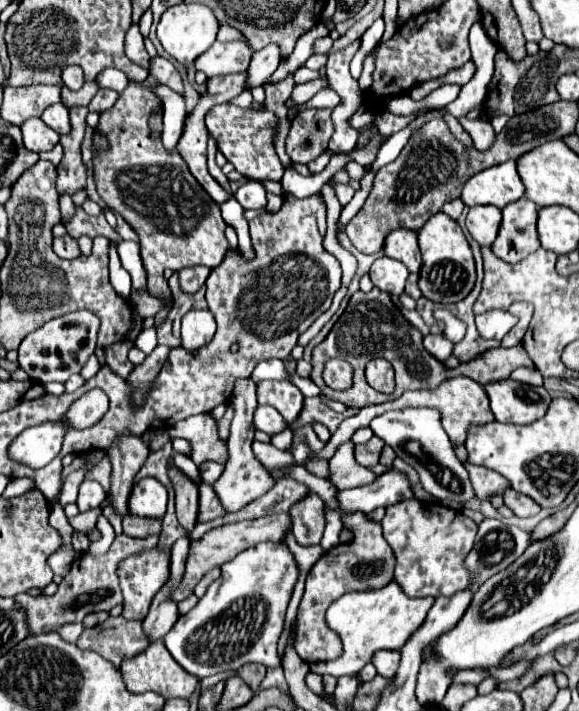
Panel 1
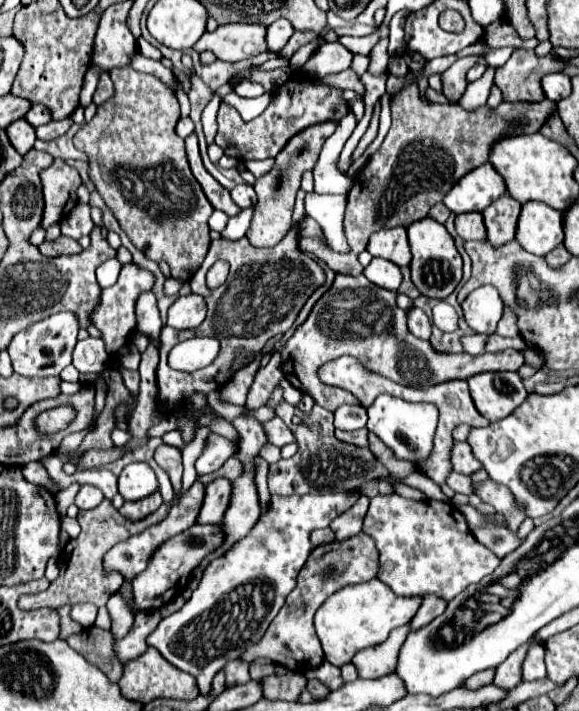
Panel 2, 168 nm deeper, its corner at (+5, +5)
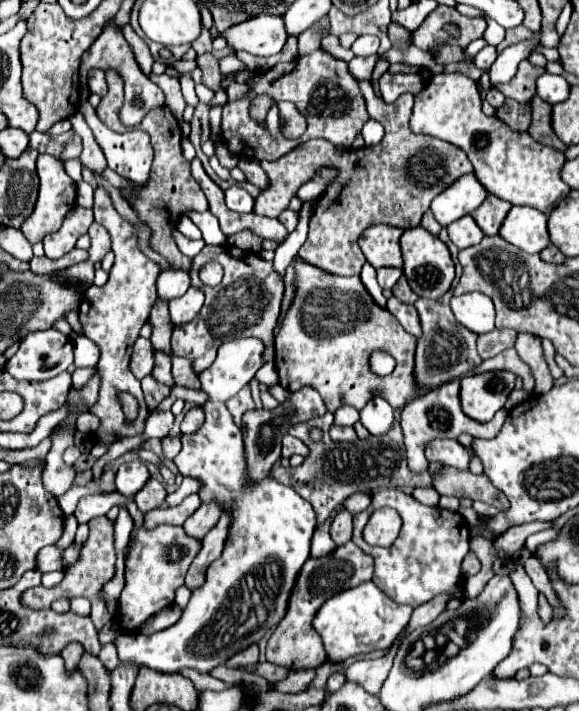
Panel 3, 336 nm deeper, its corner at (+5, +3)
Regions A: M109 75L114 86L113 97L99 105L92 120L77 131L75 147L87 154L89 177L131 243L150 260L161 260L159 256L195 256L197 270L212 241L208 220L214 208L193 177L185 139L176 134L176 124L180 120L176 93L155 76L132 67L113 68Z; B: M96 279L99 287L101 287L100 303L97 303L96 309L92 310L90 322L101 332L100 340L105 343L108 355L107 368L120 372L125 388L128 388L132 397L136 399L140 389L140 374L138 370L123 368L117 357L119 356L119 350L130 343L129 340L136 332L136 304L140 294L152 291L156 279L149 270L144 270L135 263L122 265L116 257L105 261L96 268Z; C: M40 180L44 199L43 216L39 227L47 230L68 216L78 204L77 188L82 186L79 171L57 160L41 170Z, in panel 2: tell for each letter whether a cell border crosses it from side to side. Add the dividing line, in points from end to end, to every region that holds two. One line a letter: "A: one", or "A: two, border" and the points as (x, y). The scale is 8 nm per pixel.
A: one
B: two, border (122, 265), (116, 281), (101, 289)
C: one

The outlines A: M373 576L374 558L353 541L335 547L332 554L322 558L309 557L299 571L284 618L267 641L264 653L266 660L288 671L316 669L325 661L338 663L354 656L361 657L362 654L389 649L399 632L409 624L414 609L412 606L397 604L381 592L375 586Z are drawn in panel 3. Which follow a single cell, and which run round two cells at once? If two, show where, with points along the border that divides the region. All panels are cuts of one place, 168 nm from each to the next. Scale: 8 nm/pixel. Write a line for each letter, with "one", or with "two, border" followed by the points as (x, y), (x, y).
A: two, border (372, 580), (340, 590), (329, 597), (316, 611), (312, 627), (321, 638), (328, 660)

